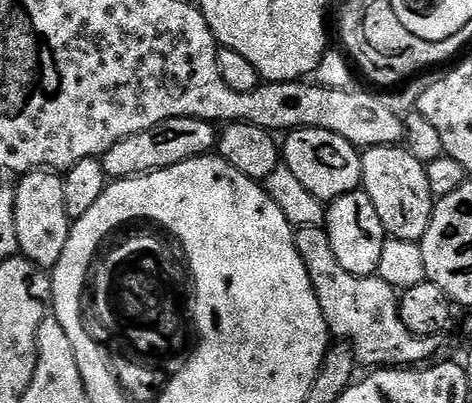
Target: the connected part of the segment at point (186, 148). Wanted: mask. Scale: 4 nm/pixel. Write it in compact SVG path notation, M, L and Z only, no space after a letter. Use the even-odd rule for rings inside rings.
M170 118L145 132L122 138L102 157L105 177L113 181L126 180L130 176L147 176L163 168L178 166L178 162L209 155L217 147L218 128L213 121L202 118Z

